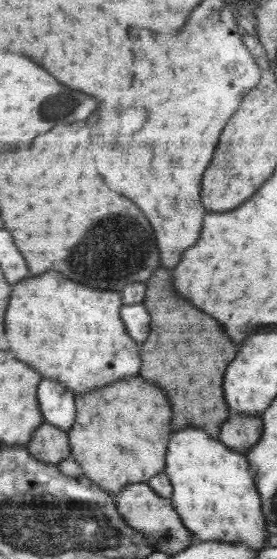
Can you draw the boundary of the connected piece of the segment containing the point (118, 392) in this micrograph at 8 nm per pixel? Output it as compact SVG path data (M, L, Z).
M141 375L129 377L124 381L116 381L112 385L100 387L84 394L76 395L76 415L74 424L65 432L63 429L43 422L32 434L30 441L24 446L38 461L57 465L66 457L71 457L80 464L83 475L103 490L116 495L128 484L148 483L150 478L164 472L169 439L171 438L171 423L173 411L164 389L148 383Z

